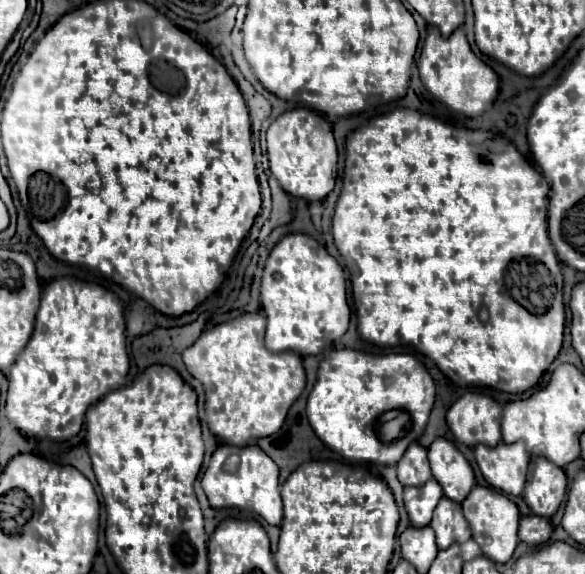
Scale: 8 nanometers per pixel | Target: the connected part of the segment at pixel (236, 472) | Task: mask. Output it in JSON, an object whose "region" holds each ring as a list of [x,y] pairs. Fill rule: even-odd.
{"region":[[[220,445],[212,459],[210,465],[202,477],[202,489],[208,495],[208,501],[214,509],[228,509],[228,507],[238,507],[238,509],[246,509],[250,507],[250,511],[258,513],[266,523],[270,525],[278,525],[282,521],[282,497],[278,495],[279,484],[279,468],[258,445],[250,445],[250,447],[232,447],[232,445]]]}

